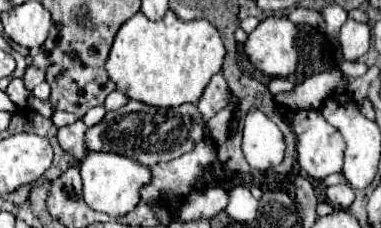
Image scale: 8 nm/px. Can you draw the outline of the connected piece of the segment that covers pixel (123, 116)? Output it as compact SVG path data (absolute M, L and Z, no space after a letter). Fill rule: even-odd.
M130 99L128 105L108 111L106 117L88 129L86 145L90 151L114 151L128 155L144 165L156 165L172 161L194 149L198 141L206 137L206 121L202 119L196 105L180 105L174 109L158 109L146 103Z

